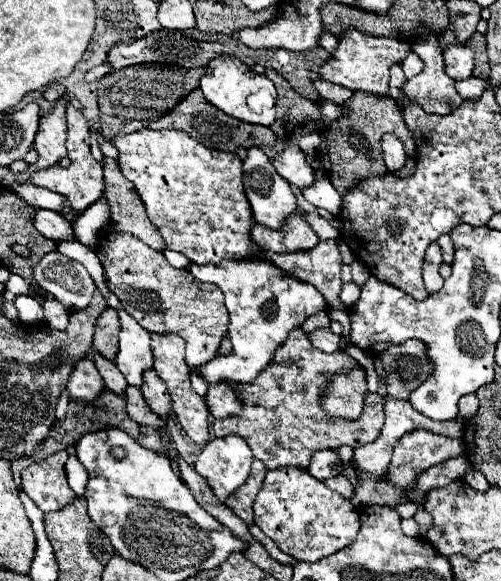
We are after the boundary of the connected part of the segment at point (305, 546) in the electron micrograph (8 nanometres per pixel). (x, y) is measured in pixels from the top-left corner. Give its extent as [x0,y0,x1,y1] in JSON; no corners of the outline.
[254,468,360,562]

